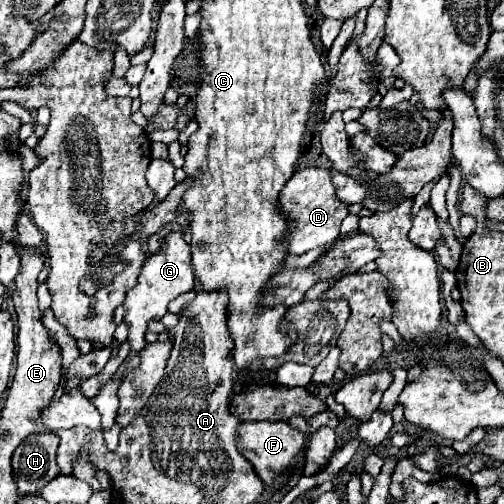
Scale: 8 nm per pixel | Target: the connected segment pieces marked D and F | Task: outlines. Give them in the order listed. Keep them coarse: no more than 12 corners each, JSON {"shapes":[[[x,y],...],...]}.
{"shapes":[[[304,167],[282,189],[296,221],[292,255],[334,243],[350,205],[326,167]],[[244,421],[240,451],[264,483],[296,465],[306,441],[286,421]]]}

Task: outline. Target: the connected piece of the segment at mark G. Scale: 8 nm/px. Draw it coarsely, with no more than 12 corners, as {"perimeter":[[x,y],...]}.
{"perimeter":[[170,231],[144,261],[126,293],[132,345],[126,373],[138,365],[150,319],[194,287],[190,247]]}

